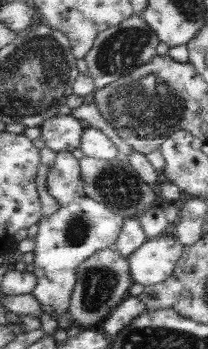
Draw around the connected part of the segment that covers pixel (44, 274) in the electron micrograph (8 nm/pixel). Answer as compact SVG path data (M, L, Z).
M69 151L58 153L53 168L49 167L47 188L61 208L52 216L43 216L39 222L34 250L34 272L39 284L33 294L39 298L46 312L58 319L71 310L79 280L79 266L101 250L114 248L129 218L89 196L83 180L81 159Z

